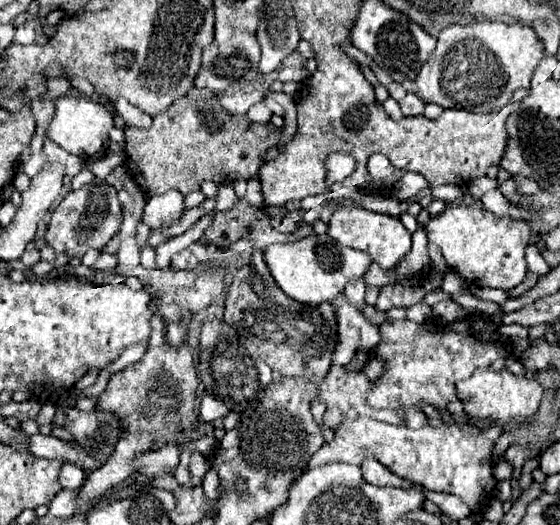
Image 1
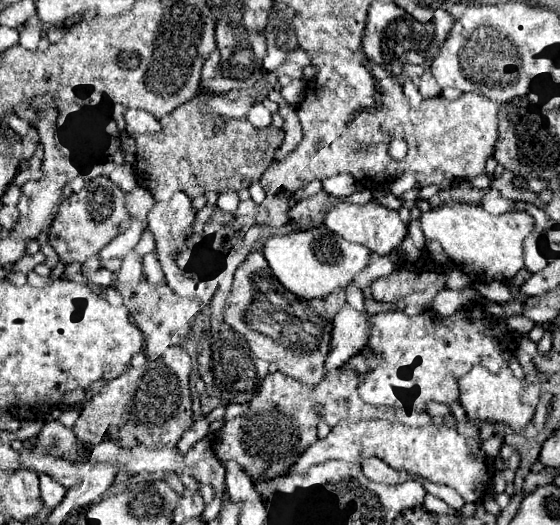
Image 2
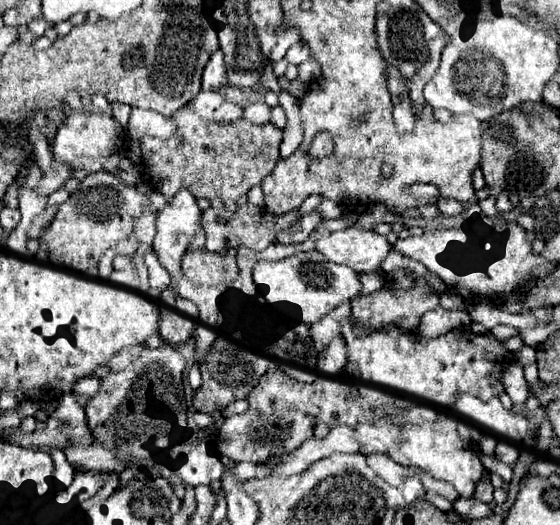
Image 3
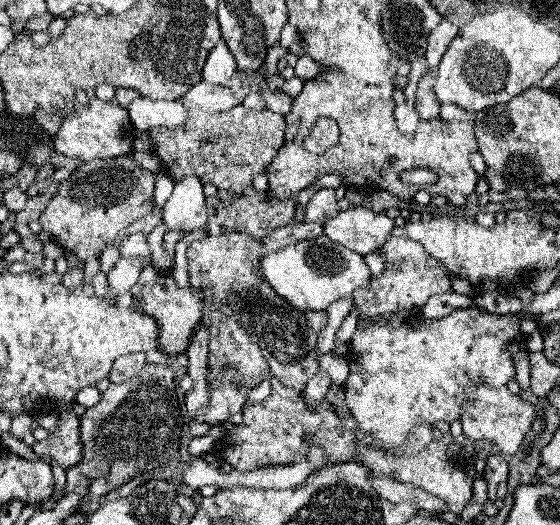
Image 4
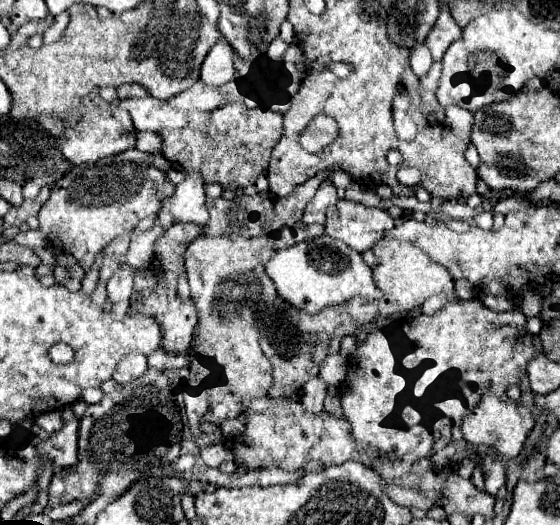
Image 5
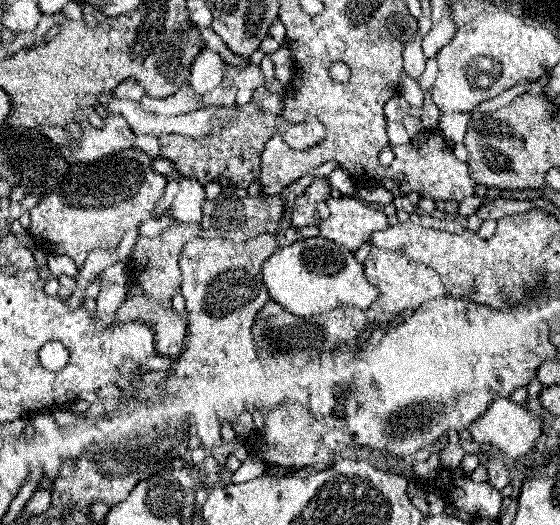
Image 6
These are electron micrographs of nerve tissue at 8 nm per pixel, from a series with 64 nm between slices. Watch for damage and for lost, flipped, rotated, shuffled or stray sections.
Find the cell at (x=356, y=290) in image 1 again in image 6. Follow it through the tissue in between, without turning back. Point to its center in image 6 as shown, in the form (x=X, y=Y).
(x=440, y=369)

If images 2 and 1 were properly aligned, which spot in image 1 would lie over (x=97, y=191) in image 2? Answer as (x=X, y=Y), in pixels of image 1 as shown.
(x=93, y=186)

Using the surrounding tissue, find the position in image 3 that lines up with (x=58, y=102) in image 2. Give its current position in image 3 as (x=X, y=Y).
(x=61, y=102)

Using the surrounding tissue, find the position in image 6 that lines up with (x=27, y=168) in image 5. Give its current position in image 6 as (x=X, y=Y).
(x=19, y=171)

